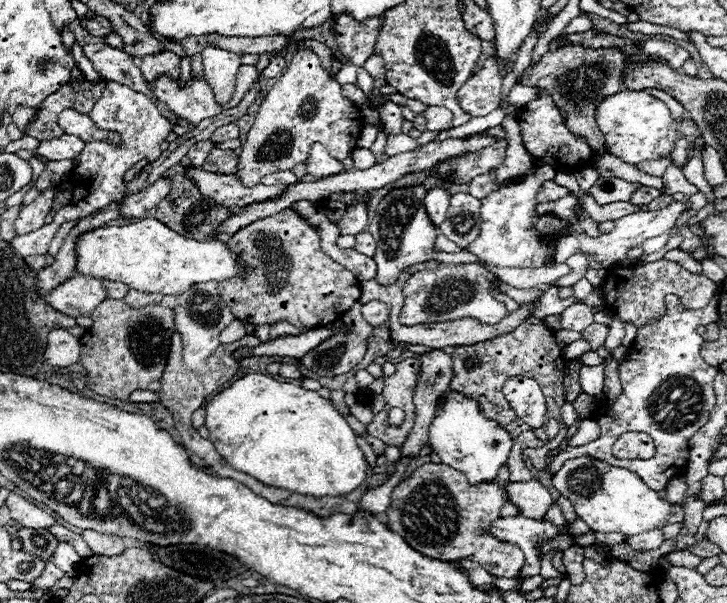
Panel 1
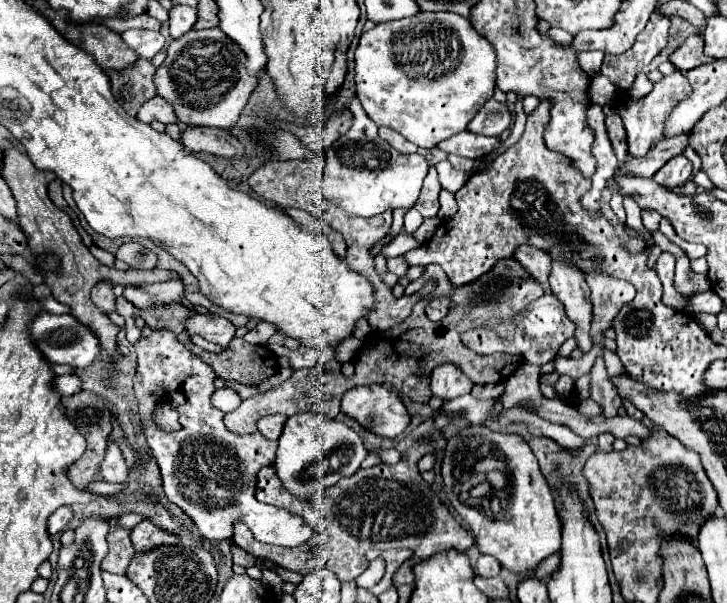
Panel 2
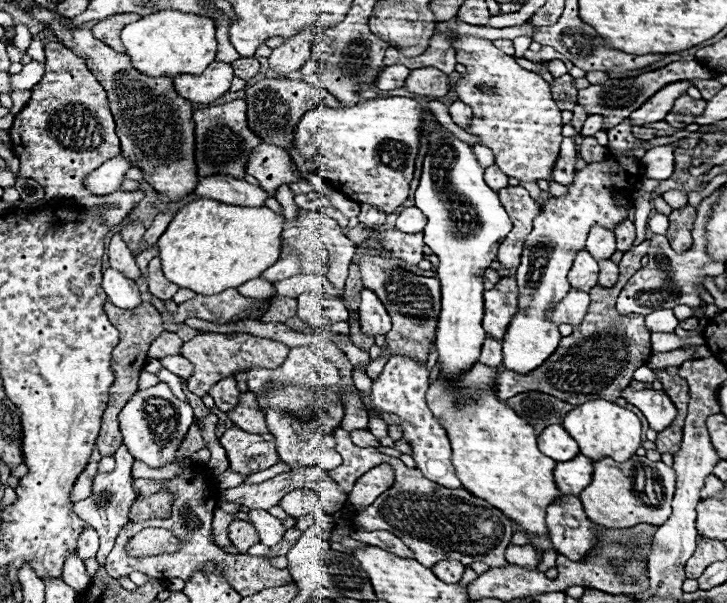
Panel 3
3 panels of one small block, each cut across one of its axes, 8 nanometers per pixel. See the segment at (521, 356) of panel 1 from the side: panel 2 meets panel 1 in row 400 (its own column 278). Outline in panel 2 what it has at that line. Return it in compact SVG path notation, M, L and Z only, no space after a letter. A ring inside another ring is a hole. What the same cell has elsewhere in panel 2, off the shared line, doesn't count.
M432 440L416 442L406 452L402 452L402 460L394 466L388 464L376 464L372 468L360 468L354 476L340 480L340 484L328 488L324 496L316 498L314 502L302 502L296 500L276 476L276 470L272 466L266 466L258 472L258 490L256 498L260 502L270 502L274 506L286 508L288 512L300 516L310 528L312 538L308 544L298 548L280 548L280 546L268 546L254 540L252 532L248 532L242 524L236 524L232 542L240 546L242 550L254 554L256 558L264 556L278 566L308 574L318 568L332 570L342 582L354 580L358 574L362 574L368 566L368 558L364 556L368 550L388 550L388 548L410 548L414 550L412 564L404 564L396 572L396 586L412 584L414 582L414 564L420 560L428 560L430 556L446 550L466 552L470 546L474 546L474 538L468 530L464 530L454 516L448 512L448 508L440 502L436 492L426 484L418 472L418 460L434 452L436 446Z

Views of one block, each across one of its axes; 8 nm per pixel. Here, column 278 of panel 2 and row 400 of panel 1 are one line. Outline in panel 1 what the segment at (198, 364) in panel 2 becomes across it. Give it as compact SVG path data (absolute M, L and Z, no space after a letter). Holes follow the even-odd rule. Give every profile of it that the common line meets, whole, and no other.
M514 376L504 384L504 396L514 412L530 426L544 426L546 418L546 398L536 380L526 376Z

